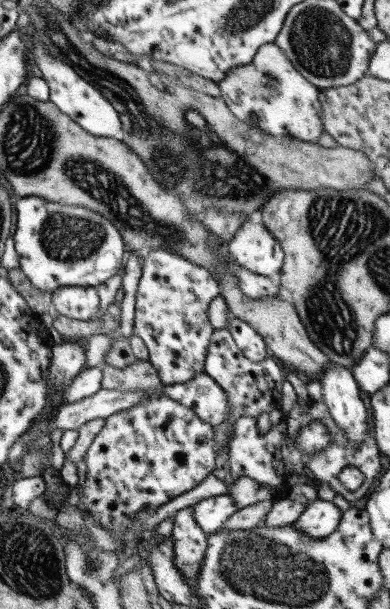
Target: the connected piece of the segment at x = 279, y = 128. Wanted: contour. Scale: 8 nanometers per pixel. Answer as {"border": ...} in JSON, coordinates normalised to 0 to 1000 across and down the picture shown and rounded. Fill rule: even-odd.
{"border":[[[700,69],[677,72],[651,87],[636,105],[592,112],[556,136],[564,154],[590,184],[618,199],[651,205],[659,212],[700,225],[754,225],[764,232],[810,235],[823,212],[823,177],[815,158],[821,146],[800,141],[777,123],[749,108],[733,90]]]}

